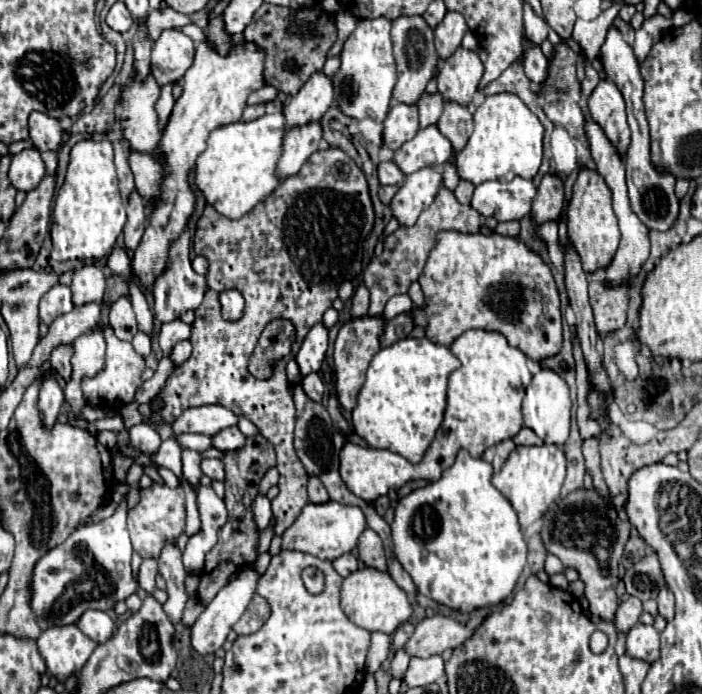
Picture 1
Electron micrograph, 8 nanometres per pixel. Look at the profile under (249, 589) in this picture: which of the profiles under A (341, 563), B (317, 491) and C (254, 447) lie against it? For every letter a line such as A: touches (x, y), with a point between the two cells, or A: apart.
A: apart
B: apart
C: touches (217, 593)

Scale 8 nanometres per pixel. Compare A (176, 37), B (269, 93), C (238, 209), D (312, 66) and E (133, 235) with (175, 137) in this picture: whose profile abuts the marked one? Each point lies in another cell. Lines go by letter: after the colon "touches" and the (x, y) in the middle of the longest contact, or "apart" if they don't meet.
A: touches (190, 66)
B: touches (252, 92)
C: touches (207, 139)
D: touches (264, 58)
E: touches (143, 233)

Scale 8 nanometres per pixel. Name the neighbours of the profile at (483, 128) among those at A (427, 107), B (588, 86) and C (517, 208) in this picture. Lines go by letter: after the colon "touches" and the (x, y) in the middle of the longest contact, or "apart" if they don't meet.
A: apart
B: apart
C: touches (504, 181)

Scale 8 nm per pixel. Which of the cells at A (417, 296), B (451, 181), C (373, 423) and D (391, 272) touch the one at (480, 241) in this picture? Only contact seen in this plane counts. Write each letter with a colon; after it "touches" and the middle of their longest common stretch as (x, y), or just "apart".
A: touches (423, 295)
B: apart
C: touches (437, 343)
D: touches (434, 244)

